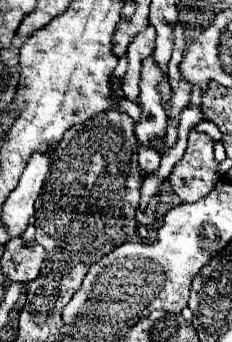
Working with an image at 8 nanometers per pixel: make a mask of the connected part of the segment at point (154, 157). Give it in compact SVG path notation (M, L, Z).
M142 145L138 146L139 166L147 173L154 173L159 168L161 158L162 156L156 150L145 148Z

